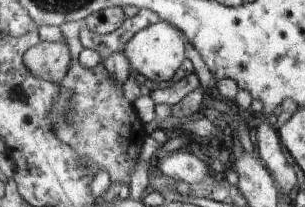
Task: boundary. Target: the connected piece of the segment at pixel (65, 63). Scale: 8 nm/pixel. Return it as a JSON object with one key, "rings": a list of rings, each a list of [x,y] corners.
{"rings":[[[40,42],[26,53],[25,63],[35,77],[60,84],[68,76],[71,65],[69,45]]]}

